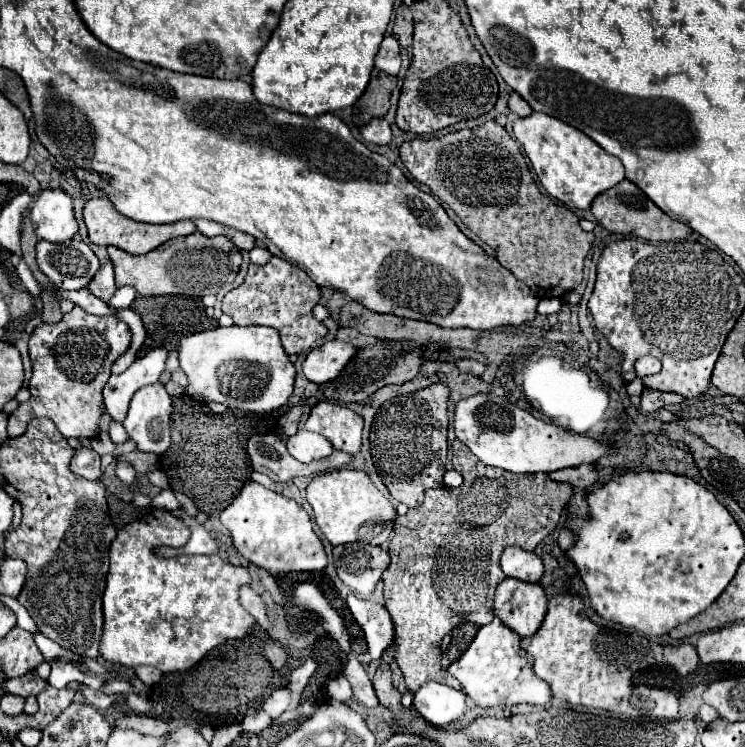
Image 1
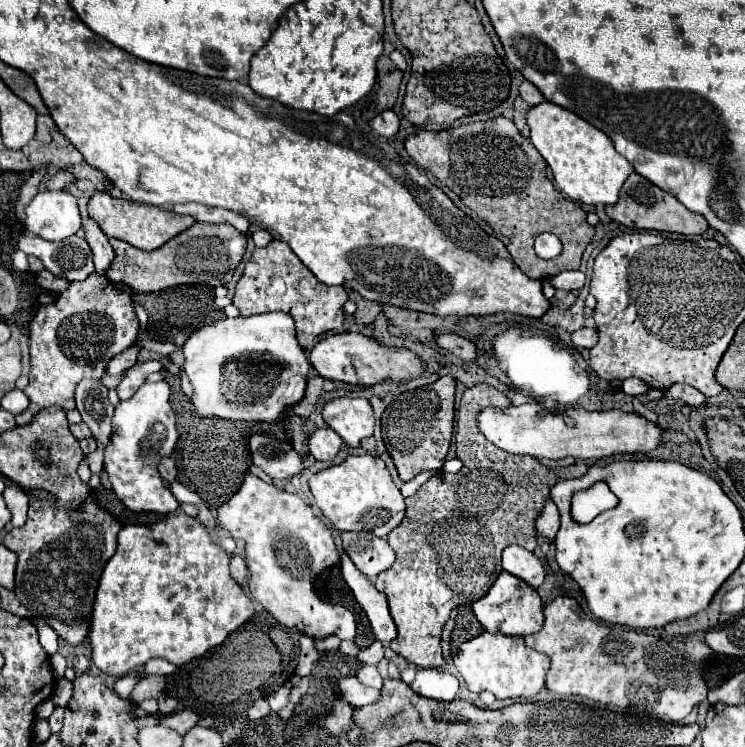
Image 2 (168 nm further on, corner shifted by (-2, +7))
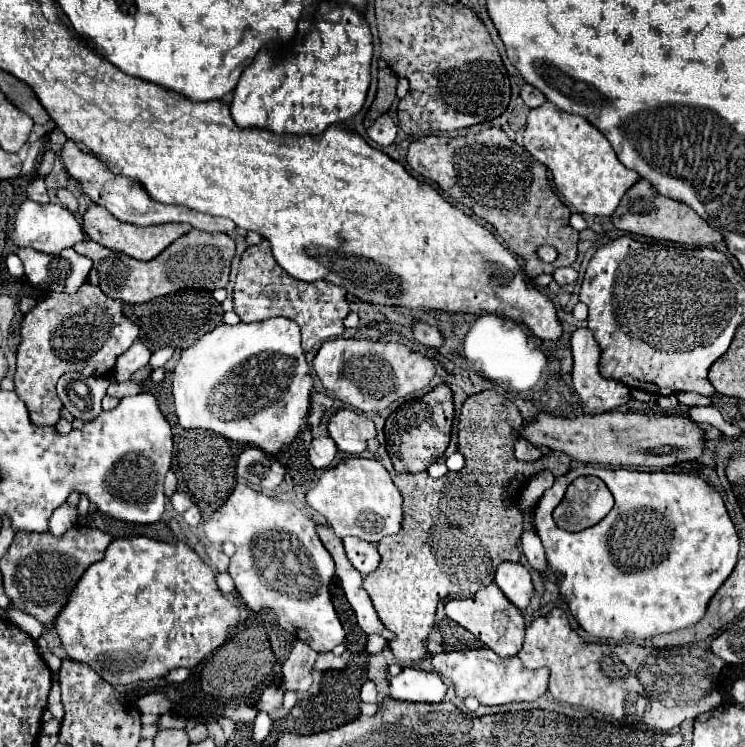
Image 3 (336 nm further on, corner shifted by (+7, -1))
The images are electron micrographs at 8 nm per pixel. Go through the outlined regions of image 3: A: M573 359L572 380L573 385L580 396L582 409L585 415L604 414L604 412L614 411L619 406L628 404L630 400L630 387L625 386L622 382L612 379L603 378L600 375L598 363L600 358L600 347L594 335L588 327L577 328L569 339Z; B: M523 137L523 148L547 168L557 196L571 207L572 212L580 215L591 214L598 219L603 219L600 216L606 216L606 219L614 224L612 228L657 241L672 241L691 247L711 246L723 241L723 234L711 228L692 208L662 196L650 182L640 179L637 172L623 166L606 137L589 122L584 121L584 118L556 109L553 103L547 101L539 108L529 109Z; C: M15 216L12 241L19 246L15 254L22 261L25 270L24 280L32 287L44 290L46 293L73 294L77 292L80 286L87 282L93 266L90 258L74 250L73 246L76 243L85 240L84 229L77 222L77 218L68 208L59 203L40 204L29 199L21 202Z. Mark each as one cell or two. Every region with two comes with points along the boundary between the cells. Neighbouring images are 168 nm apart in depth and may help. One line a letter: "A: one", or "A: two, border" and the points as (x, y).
A: one
B: two, border (639, 179), (621, 196), (609, 219)
C: two, border (72, 247), (66, 247), (57, 253), (45, 253), (30, 247), (19, 248)

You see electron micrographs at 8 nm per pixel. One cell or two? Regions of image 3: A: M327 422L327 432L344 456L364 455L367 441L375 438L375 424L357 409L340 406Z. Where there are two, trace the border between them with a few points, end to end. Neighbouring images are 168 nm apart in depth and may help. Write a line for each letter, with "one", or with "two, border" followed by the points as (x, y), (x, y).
A: one

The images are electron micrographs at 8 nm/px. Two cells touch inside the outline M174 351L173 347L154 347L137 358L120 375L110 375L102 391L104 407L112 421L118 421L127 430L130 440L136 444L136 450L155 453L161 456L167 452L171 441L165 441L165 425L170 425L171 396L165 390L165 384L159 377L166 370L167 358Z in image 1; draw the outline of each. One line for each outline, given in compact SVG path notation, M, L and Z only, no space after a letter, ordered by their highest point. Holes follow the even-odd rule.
M154 347L143 357L137 358L125 372L110 375L103 388L102 399L112 421L123 424L135 392L159 380L161 373L166 370L167 358L172 351L173 347Z
M157 380L137 390L131 398L122 425L138 451L161 456L171 445L171 441L165 441L165 425L170 425L173 405L165 389L165 384Z

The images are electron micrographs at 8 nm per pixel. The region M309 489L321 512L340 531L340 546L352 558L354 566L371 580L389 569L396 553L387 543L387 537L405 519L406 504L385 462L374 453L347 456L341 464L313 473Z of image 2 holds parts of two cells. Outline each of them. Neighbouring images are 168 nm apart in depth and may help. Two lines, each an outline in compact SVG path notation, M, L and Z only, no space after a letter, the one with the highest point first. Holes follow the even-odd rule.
M374 453L347 456L341 464L313 473L309 489L321 512L340 532L367 530L387 539L405 519L404 496L391 478L385 462Z
M367 530L340 532L340 546L349 555L354 566L368 578L377 576L389 569L396 560L396 553L386 538L379 538Z

